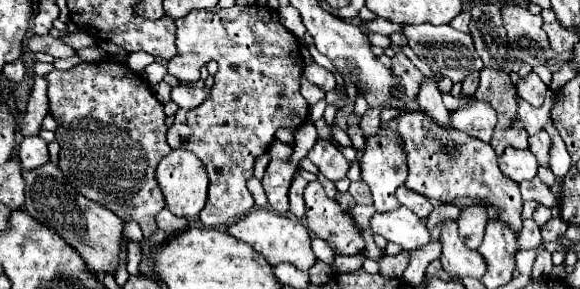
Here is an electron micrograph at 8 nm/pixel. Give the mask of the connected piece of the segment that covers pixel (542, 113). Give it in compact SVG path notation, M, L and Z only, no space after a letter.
M547 93L545 95L545 103L539 109L537 107L531 107L523 99L519 101L519 117L521 117L521 121L523 121L523 125L525 125L525 129L527 129L529 135L535 135L535 133L543 131L545 125L551 123L549 113L551 113L551 107L553 107L553 99L555 97L551 93Z

